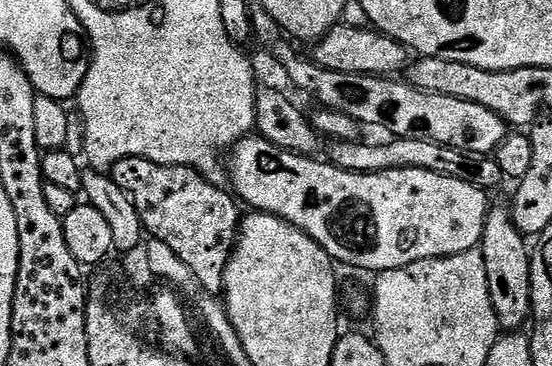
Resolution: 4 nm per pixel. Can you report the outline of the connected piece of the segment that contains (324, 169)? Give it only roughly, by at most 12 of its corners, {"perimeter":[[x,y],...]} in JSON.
{"perimeter":[[259,134],[227,176],[250,209],[370,274],[471,252],[486,189],[352,172]]}

